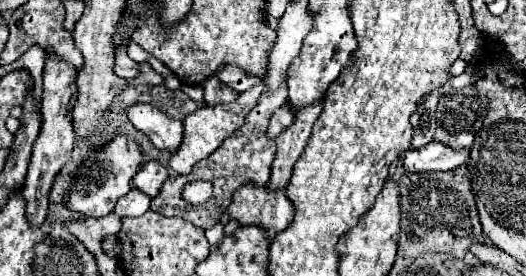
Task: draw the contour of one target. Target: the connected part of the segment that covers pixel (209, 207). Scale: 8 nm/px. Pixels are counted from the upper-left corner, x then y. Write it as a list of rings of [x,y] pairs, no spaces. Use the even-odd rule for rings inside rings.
[[[281,84],[281,88],[277,92],[263,92],[257,106],[245,118],[245,124],[241,128],[237,128],[229,138],[225,138],[225,142],[209,158],[197,162],[193,166],[191,174],[187,174],[187,176],[167,178],[161,192],[153,198],[151,210],[159,212],[163,216],[185,218],[185,220],[189,220],[191,224],[195,224],[197,228],[203,228],[203,230],[219,224],[219,218],[225,214],[227,206],[231,204],[235,190],[239,190],[241,186],[247,186],[247,184],[263,188],[269,182],[271,162],[273,162],[273,156],[275,156],[275,142],[269,140],[265,136],[265,132],[267,132],[267,126],[269,126],[269,118],[283,104],[285,104],[285,84]],[[189,180],[209,180],[213,184],[213,196],[205,204],[189,206],[187,202],[181,200],[181,190]]]

